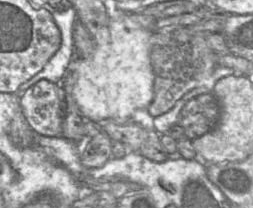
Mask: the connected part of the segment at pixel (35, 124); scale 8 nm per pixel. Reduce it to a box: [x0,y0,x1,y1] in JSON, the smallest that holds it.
[19,79,64,137]

